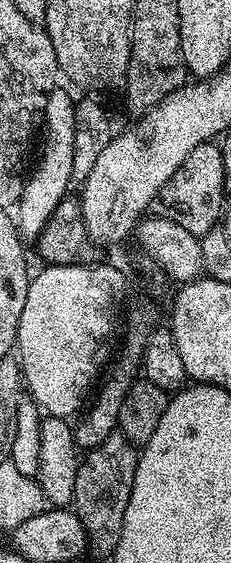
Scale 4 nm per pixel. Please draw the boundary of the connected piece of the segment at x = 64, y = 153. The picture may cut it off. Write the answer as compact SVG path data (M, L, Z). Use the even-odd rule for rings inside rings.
M62 86L55 87L54 93L48 98L48 106L44 113L44 131L42 136L42 153L38 156L38 165L33 165L32 171L26 177L26 185L22 191L22 196L16 205L16 227L23 237L37 238L44 230L44 222L48 222L48 218L52 214L52 210L56 210L56 206L60 206L62 200L67 199L66 192L72 185L74 175L72 174L72 146L74 145L74 106L75 97L70 97L68 93L62 89Z

